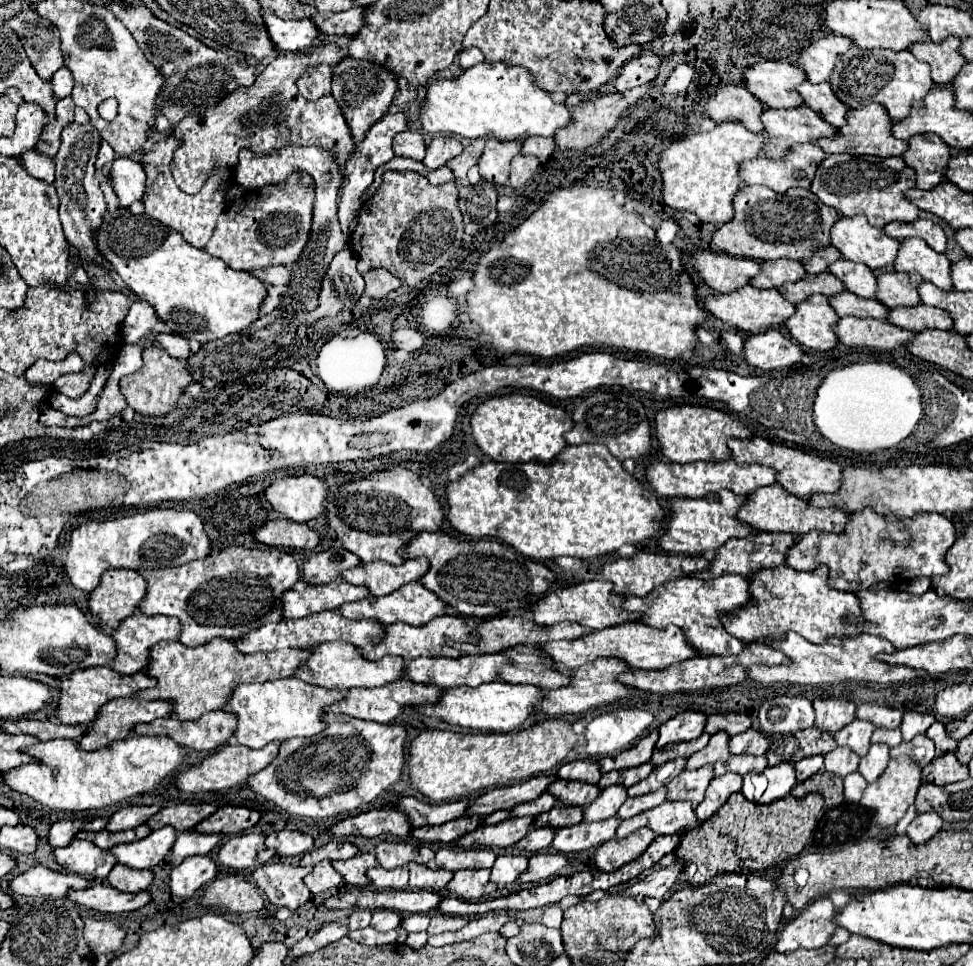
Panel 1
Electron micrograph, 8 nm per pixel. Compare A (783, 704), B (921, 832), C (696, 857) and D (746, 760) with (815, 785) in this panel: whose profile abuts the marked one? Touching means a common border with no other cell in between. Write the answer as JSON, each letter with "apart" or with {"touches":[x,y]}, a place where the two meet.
{"A":"apart","B":"apart","C":{"touches":[810,793]},"D":"apart"}

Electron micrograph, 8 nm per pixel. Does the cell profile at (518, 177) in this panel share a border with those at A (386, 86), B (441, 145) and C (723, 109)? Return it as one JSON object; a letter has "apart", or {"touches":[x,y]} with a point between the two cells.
{"A":"apart","B":"apart","C":"apart"}

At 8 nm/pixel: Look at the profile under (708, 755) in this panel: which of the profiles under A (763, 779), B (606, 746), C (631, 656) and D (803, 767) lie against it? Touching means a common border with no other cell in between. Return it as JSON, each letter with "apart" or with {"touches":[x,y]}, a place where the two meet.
{"A":"apart","B":"apart","C":"apart","D":"apart"}

